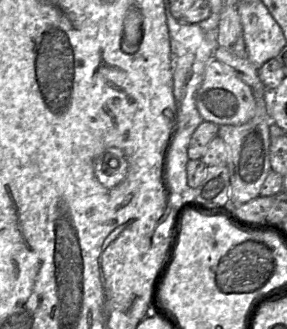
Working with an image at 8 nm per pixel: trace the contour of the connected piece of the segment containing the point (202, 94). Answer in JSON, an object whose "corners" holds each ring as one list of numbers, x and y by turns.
{"corners":[[214,58,209,61,205,68,203,81,196,92,196,106,203,120,219,126,244,124,255,115,256,100,252,88,226,65]]}

